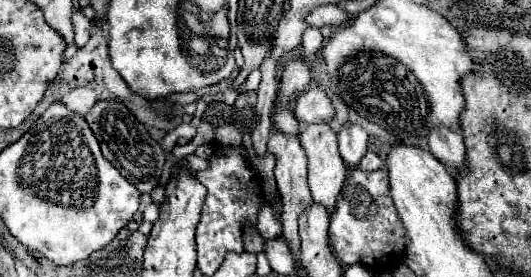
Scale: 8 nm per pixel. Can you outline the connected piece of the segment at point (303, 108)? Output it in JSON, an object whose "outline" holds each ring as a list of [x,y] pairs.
{"outline":[[[310,87],[298,97],[294,115],[300,121],[300,125],[322,123],[322,121],[330,121],[334,117],[334,107],[322,89]]]}

